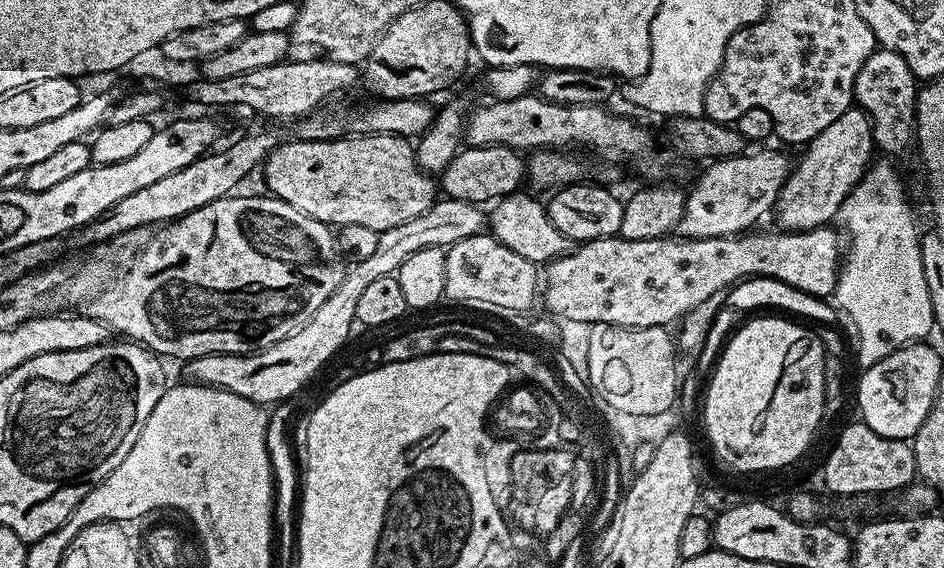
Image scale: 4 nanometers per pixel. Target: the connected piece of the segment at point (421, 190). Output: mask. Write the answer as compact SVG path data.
M345 134L335 140L291 139L277 143L264 160L267 191L323 224L357 224L382 233L418 218L438 199L437 181L419 168L415 147L403 136Z

